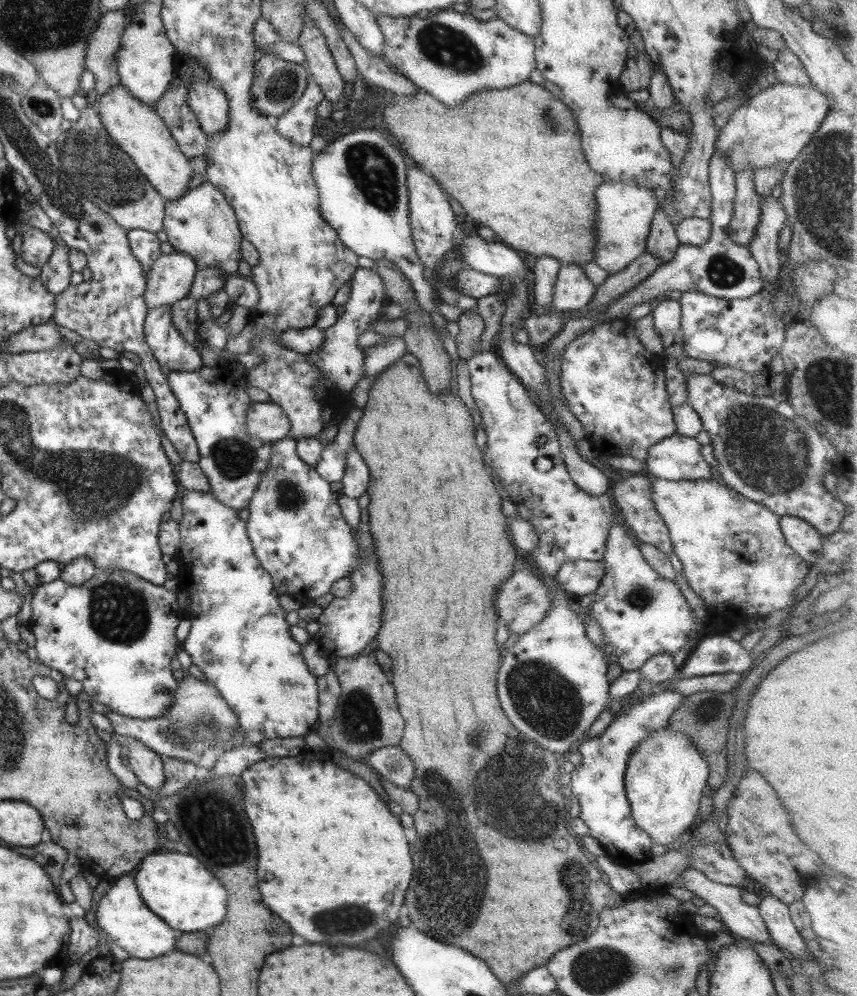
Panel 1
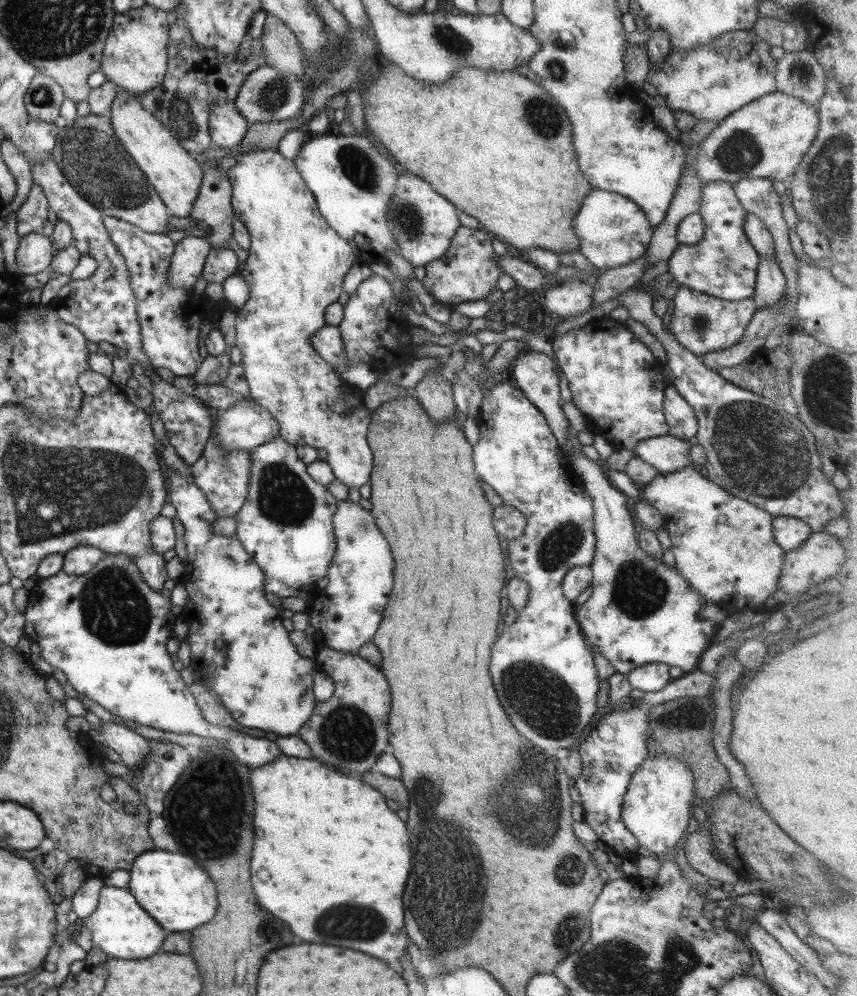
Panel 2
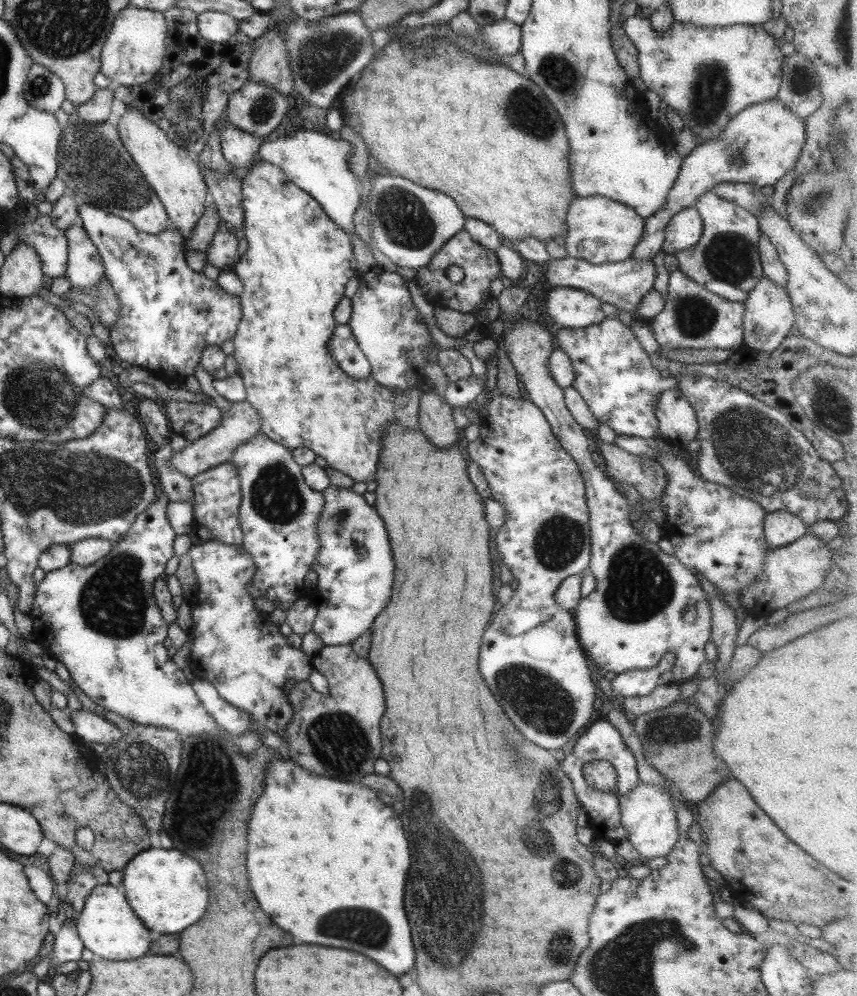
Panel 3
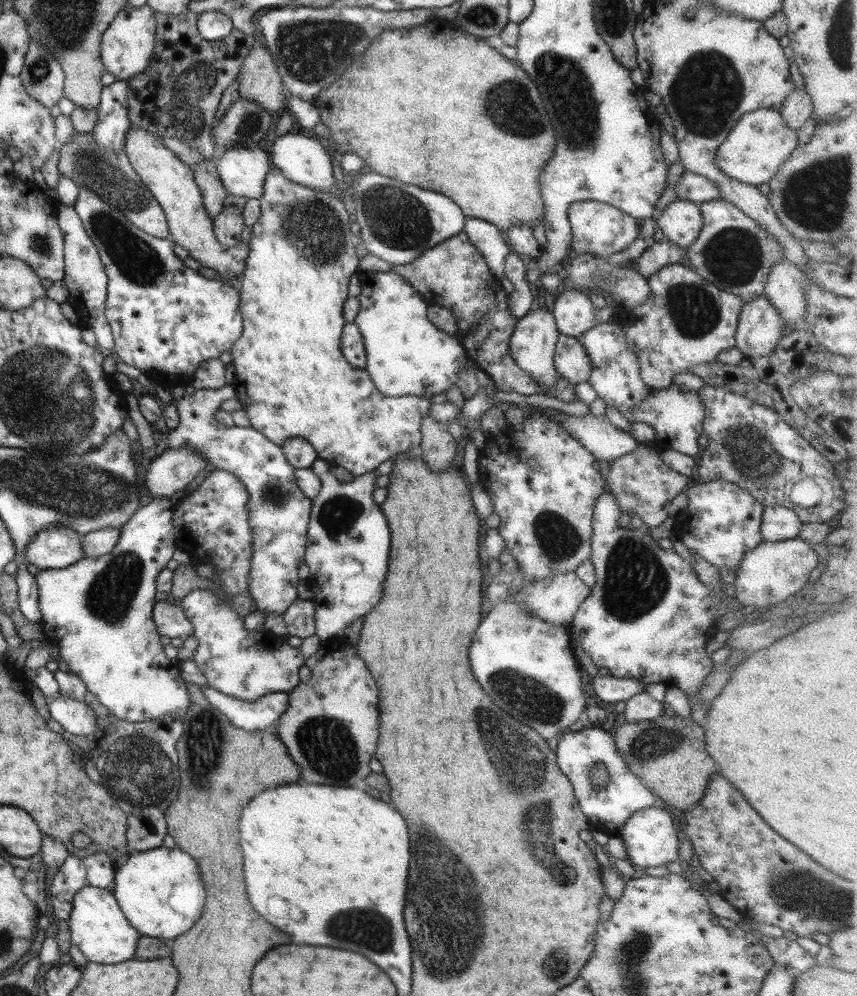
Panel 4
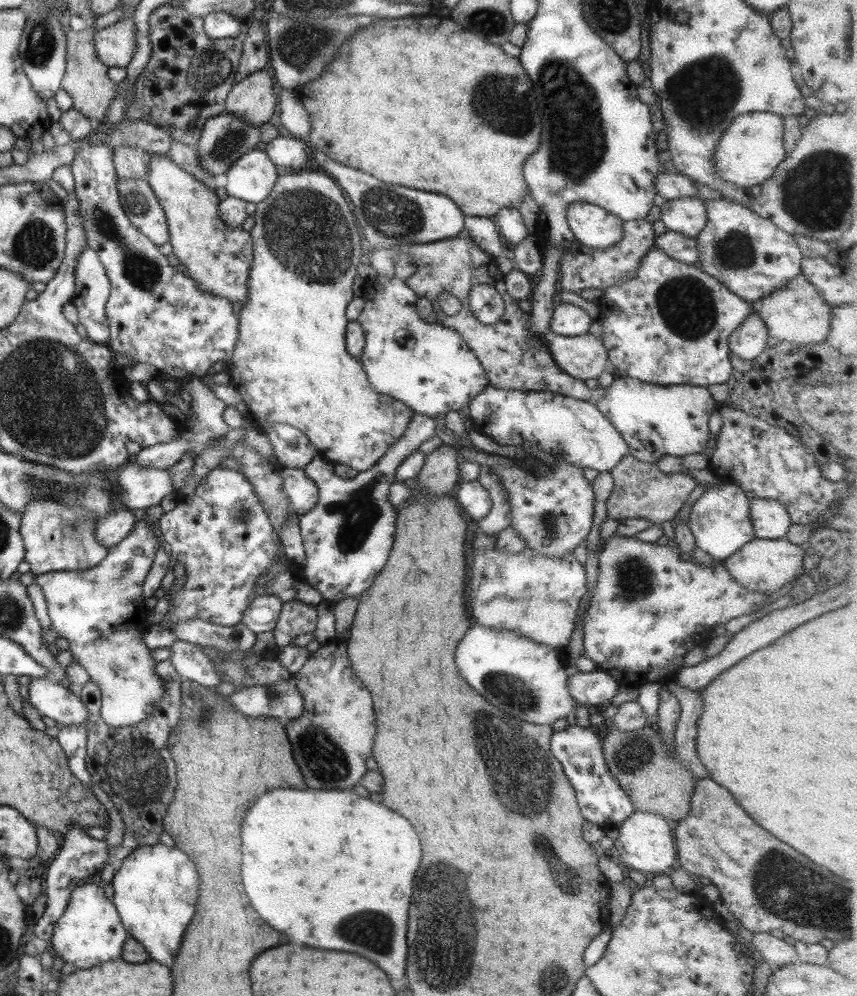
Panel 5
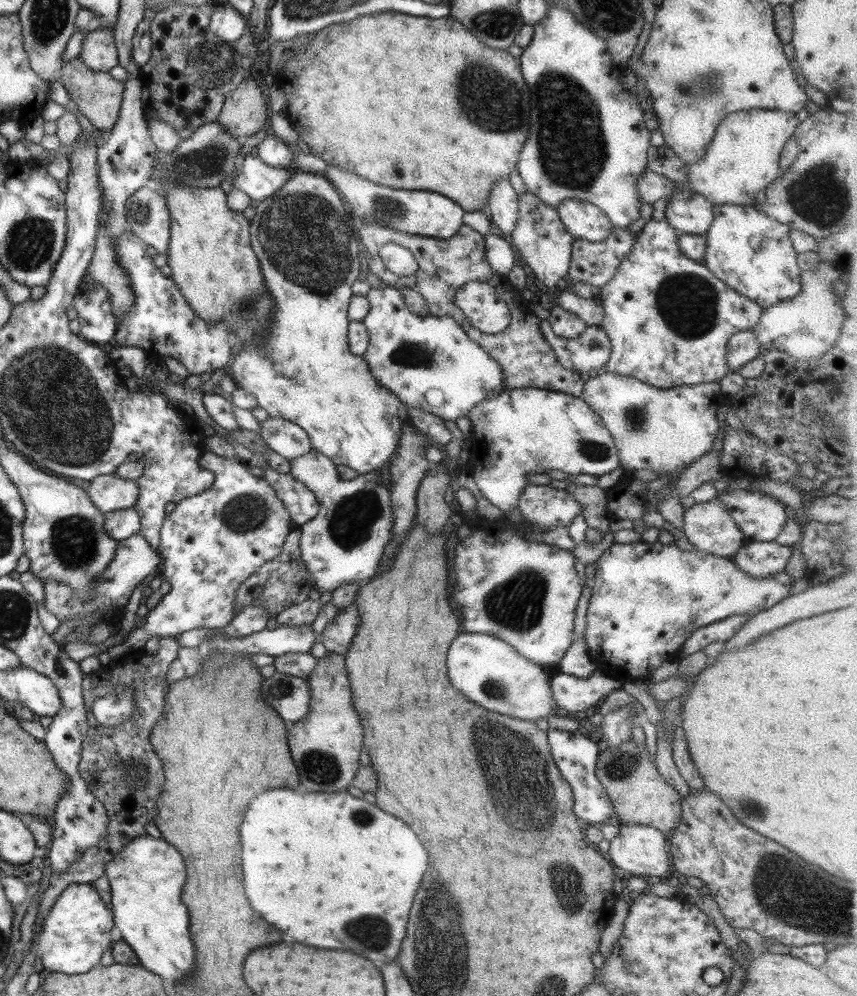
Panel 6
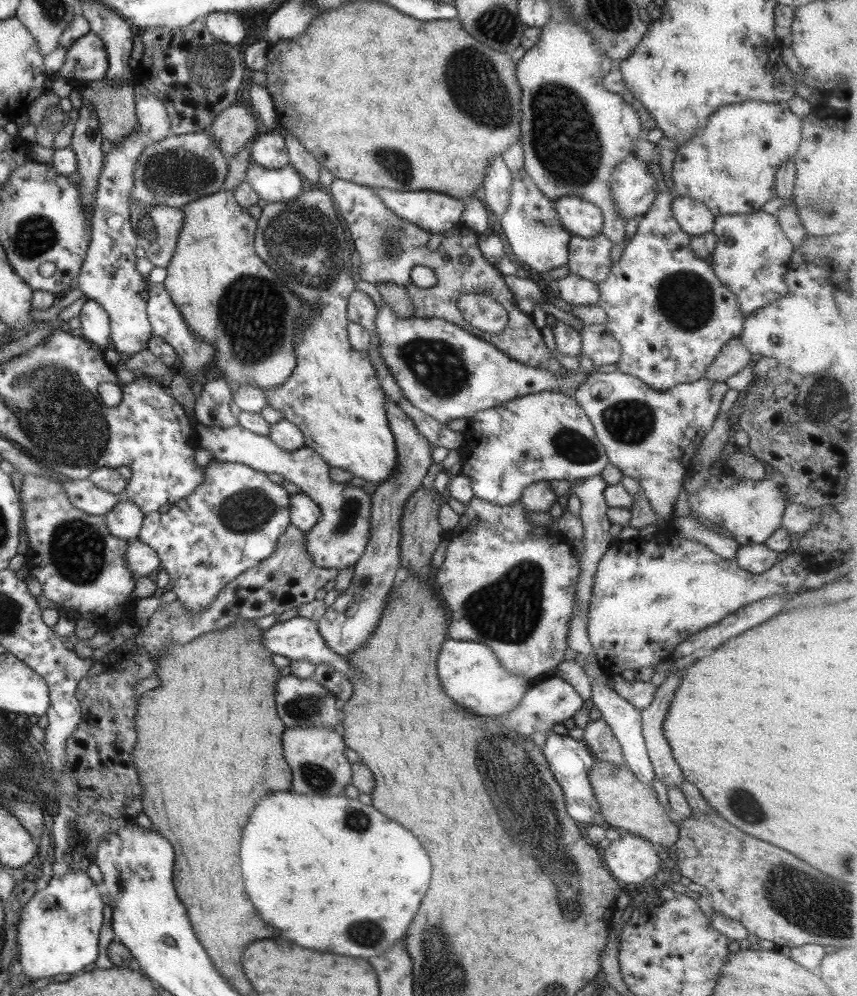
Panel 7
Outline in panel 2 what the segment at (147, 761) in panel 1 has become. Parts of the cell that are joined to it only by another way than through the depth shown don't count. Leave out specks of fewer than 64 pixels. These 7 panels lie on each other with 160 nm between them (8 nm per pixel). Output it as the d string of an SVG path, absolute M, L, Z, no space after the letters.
M102 722L102 729L96 730L98 740L114 750L129 771L135 772L148 755L148 740L117 722Z

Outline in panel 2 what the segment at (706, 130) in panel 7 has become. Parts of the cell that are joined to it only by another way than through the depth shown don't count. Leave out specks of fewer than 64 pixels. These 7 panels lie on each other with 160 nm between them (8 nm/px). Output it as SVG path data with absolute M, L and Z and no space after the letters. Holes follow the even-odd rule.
M775 91L748 102L728 114L723 122L697 143L693 168L701 184L723 180L731 184L740 178L761 177L769 182L787 181L815 139L818 107ZM645 254L621 267L614 267L599 274L594 282L590 308L611 300L625 292L639 280L645 271Z

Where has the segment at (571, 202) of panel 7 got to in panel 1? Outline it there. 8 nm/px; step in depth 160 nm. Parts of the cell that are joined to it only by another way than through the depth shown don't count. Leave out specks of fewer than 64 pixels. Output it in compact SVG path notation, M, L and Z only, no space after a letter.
M603 182L595 190L595 202L597 216L593 262L608 275L615 274L645 252L645 241L658 208L657 200L649 188L635 186L633 182Z

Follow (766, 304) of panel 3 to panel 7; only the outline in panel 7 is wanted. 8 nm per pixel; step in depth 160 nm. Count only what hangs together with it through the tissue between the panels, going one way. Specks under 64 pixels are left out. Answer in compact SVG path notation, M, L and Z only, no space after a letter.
M738 337L730 338L706 368L703 379L711 382L724 382L728 376L737 374L754 360L743 341Z

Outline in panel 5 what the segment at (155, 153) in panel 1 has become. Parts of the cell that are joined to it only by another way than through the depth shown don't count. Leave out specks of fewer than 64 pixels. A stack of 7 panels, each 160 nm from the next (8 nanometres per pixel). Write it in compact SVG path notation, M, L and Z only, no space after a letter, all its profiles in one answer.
M154 154L146 172L149 189L163 209L168 241L173 255L185 267L183 272L209 294L227 298L236 309L246 301L248 271L252 262L252 240L241 227L226 228L218 217L216 193L199 183L192 174L178 168L165 156Z

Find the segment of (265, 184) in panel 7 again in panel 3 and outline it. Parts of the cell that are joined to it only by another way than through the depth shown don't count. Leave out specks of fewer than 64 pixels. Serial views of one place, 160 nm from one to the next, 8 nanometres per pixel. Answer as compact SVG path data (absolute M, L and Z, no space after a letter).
M228 121L221 123L219 130L220 150L223 160L232 169L251 168L253 156L257 154L257 148L262 144L261 137L253 137L237 130Z

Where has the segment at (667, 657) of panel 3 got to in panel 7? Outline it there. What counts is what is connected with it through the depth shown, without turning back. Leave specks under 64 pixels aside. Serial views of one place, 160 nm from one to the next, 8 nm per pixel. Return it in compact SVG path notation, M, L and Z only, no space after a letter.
M547 677L544 681L532 685L523 695L518 705L502 716L493 716L496 722L499 721L505 730L511 730L519 734L521 738L529 738L535 732L551 732L553 724L561 723L567 718L571 718L575 712L587 703L577 694L577 691L568 682L557 677Z

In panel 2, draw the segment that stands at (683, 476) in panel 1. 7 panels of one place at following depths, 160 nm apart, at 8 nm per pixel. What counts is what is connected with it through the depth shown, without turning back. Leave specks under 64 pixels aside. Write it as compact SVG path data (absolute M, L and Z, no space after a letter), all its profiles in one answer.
M654 436L644 438L634 446L634 454L650 464L658 474L671 474L686 466L693 466L689 460L689 441L672 436Z

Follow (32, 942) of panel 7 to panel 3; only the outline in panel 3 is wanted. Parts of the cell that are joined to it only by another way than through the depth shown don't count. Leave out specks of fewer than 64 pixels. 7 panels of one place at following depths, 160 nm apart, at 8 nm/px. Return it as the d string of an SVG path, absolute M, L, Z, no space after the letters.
M108 884L91 889L81 912L76 914L75 926L84 948L90 950L94 958L108 961L133 960L147 954L152 943L149 929L129 906L124 891Z

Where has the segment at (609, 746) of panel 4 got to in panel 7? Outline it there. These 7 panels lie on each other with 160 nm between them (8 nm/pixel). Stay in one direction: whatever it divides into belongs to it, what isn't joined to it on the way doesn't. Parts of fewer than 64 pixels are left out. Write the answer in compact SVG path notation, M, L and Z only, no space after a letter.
M549 732L541 752L553 778L563 791L567 814L577 822L591 825L593 818L600 812L600 806L588 781L588 770L595 761L590 750L581 741L573 740L568 735L559 736Z

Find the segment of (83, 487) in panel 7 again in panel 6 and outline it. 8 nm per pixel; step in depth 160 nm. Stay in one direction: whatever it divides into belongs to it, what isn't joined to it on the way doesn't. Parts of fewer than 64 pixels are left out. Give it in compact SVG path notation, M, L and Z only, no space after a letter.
M113 473L90 480L85 492L92 505L102 514L117 509L133 509L138 499L137 483Z

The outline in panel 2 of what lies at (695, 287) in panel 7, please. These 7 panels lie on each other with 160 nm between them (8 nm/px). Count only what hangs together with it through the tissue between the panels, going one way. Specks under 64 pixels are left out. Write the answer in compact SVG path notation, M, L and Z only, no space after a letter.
M679 286L673 301L669 332L685 349L699 356L735 346L741 340L747 323L756 311L755 301L749 297L740 301L727 301L712 297L704 292Z

